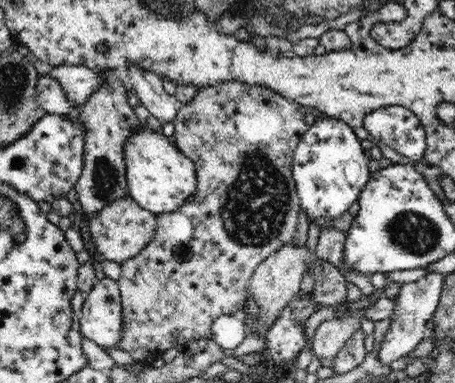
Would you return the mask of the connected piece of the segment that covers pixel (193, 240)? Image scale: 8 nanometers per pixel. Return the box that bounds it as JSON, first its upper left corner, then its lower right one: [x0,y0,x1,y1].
[116,80,308,362]

